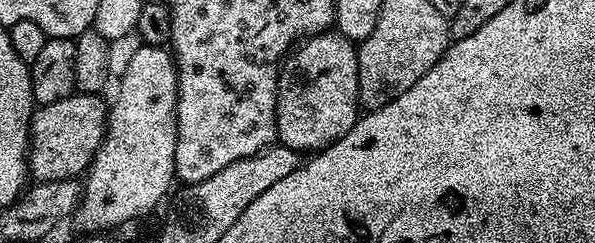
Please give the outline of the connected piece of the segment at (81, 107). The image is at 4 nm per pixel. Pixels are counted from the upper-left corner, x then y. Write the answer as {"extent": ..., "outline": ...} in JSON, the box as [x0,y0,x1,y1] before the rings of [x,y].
{"extent":[27,91,108,181],"outline":[[[76,91],[70,97],[40,105],[33,112],[27,156],[31,176],[40,181],[67,181],[79,178],[87,170],[108,127],[108,109],[100,100],[97,94]]]}

